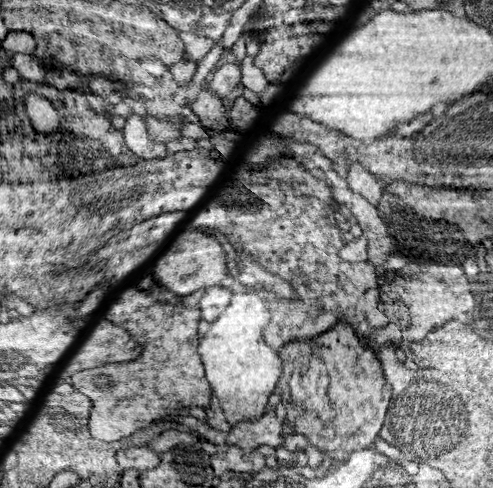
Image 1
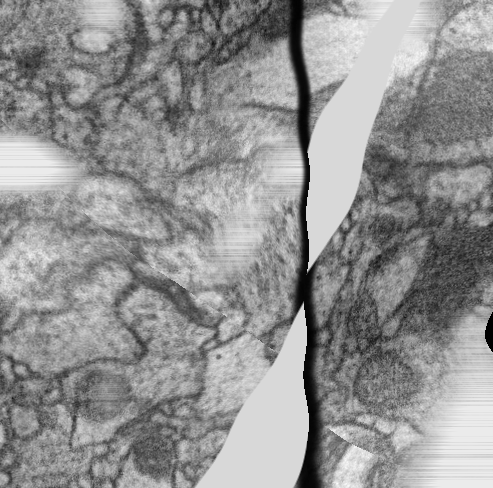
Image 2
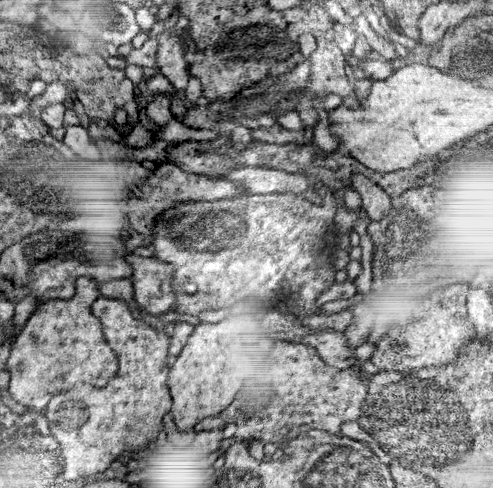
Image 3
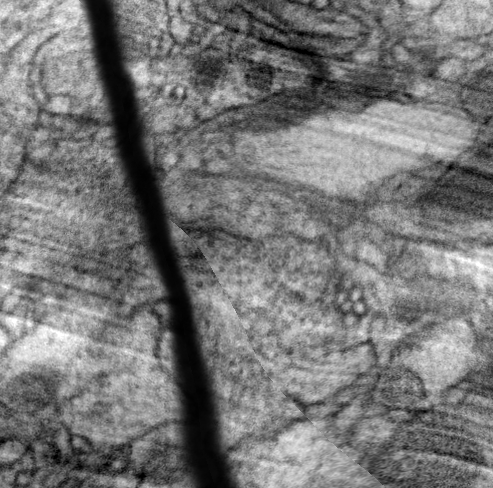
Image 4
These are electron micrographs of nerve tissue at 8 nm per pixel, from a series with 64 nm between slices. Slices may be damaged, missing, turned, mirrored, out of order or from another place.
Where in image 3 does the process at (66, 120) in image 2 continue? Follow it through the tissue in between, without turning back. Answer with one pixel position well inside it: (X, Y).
(78, 139)

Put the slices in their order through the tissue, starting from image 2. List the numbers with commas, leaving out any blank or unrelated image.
2, 4, 1, 3

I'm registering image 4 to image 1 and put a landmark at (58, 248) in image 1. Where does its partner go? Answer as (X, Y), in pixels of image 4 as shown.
(77, 247)

